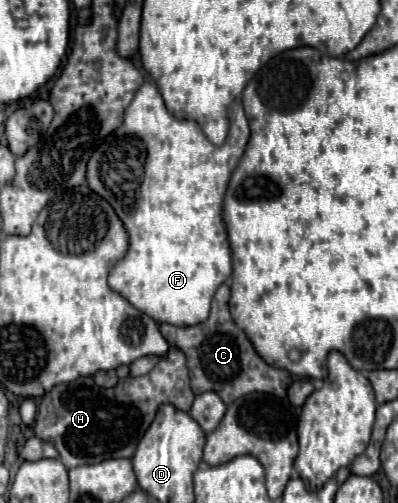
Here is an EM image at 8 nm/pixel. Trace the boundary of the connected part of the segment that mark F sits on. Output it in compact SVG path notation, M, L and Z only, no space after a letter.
M146 82L138 88L132 104L126 108L124 112L124 122L118 130L114 130L110 136L106 136L106 140L92 152L90 160L88 160L88 168L86 168L86 180L88 180L88 186L100 194L118 214L118 218L122 220L128 236L130 236L130 242L128 242L128 252L126 256L116 262L116 266L112 268L110 276L108 276L108 286L118 292L120 296L124 296L134 308L142 310L144 314L148 314L154 322L158 324L172 324L172 326L196 326L200 322L204 322L208 318L208 312L210 312L210 300L214 296L214 292L218 290L220 284L226 282L226 278L230 278L232 274L232 260L230 260L230 246L228 246L228 238L226 238L226 230L224 230L224 224L222 224L222 198L224 198L224 192L226 192L226 186L228 186L228 180L230 180L230 174L232 170L236 168L244 148L246 148L246 142L250 138L250 128L248 128L248 120L244 116L244 110L242 110L242 102L240 98L236 98L232 104L230 104L230 134L224 142L224 146L214 146L206 136L204 132L198 128L196 122L192 120L178 120L174 118L166 106L164 106L164 100L156 88L154 82Z

